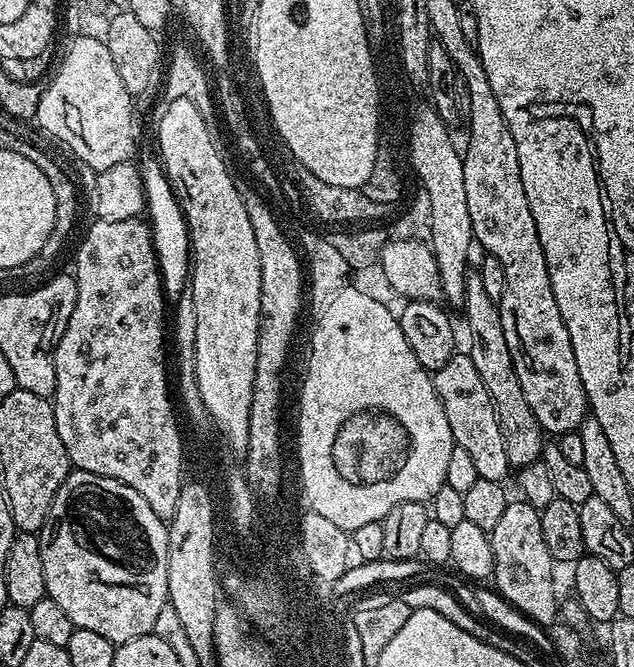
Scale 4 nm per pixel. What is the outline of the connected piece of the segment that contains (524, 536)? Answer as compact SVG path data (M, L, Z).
M509 502L506 506L506 510L502 510L502 518L498 523L492 527L490 533L490 539L492 542L492 553L494 554L494 566L492 567L491 579L496 580L494 583L495 591L499 592L501 596L504 596L511 604L519 610L524 616L529 616L535 624L541 626L551 626L557 623L558 620L558 597L556 598L556 580L552 577L552 568L554 568L554 561L550 554L550 550L547 549L546 539L542 536L542 522L540 521L540 512L533 506L533 504L526 504L523 502Z

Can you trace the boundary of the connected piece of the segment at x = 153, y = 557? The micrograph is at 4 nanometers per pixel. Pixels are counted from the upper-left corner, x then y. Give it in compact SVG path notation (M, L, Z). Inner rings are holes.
M79 470L69 471L66 482L54 494L54 502L50 502L50 514L46 514L46 522L40 527L38 533L40 537L40 549L42 550L42 571L46 574L46 590L48 597L58 606L62 606L62 611L69 616L73 628L82 630L95 630L102 634L102 638L110 638L112 644L125 644L130 642L130 638L147 636L152 632L154 622L158 622L158 614L168 604L168 525L165 520L158 518L154 510L150 510L150 502L138 494L138 490L130 490L122 482L114 478L106 478L102 474L90 474Z

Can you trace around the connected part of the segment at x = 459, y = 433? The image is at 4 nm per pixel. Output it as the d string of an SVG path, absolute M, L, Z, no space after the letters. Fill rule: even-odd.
M453 354L450 362L434 373L432 385L442 402L442 410L446 410L453 445L470 453L480 479L507 481L510 465L506 458L506 446L502 442L502 430L498 430L498 414L494 414L490 394L486 394L486 386L482 386L482 378L478 378L474 362L467 354Z

